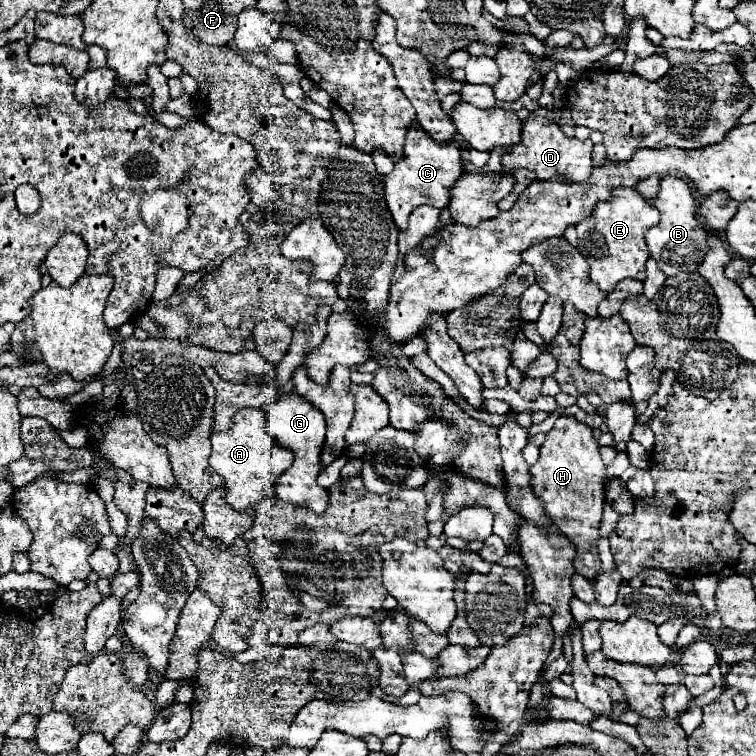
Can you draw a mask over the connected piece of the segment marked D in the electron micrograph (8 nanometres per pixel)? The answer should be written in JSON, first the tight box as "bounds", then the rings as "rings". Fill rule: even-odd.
{"bounds":[501,118,591,182],"rings":[[[527,118],[523,122],[523,134],[521,142],[511,146],[507,154],[503,154],[501,160],[501,174],[513,174],[519,168],[527,168],[535,172],[535,180],[561,180],[561,182],[585,182],[591,176],[591,140],[579,140],[579,138],[567,138],[557,124],[553,124],[549,118]]]}

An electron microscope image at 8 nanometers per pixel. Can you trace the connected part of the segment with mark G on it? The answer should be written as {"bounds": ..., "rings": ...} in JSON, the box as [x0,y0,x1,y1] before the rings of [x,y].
{"bounds":[267,392,329,514],"rings":[[[295,392],[285,394],[267,408],[267,426],[269,426],[269,432],[277,438],[277,442],[281,446],[287,446],[295,454],[293,466],[289,470],[285,470],[285,474],[281,474],[281,478],[277,478],[275,494],[285,502],[305,506],[305,508],[313,510],[315,514],[323,514],[327,508],[329,494],[325,488],[321,488],[317,484],[317,476],[323,470],[321,452],[323,440],[325,440],[325,418],[323,418],[321,410],[317,410],[311,402],[307,402],[305,398],[301,398]]]}

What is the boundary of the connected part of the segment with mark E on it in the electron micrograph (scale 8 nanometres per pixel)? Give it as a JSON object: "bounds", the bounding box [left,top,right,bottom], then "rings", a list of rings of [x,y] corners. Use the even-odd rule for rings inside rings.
{"bounds":[577,188,659,292],"rings":[[[617,188],[611,190],[611,194],[613,196],[609,200],[597,202],[587,220],[577,224],[577,250],[591,268],[591,280],[597,282],[597,286],[605,292],[613,292],[617,282],[625,278],[645,278],[645,262],[649,258],[645,232],[659,222],[659,212],[647,200],[643,200],[635,188]]]}

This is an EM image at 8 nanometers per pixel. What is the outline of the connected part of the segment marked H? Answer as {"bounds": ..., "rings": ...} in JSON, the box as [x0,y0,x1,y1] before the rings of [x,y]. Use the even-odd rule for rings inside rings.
{"bounds":[529,416,605,558],"rings":[[[573,416],[557,418],[545,444],[541,446],[539,460],[529,470],[533,490],[537,490],[537,498],[543,500],[545,514],[549,514],[551,520],[577,546],[579,558],[583,552],[597,552],[599,522],[603,516],[605,498],[603,472],[605,464],[599,456],[599,444],[593,438],[593,430],[587,424],[577,422]]]}

